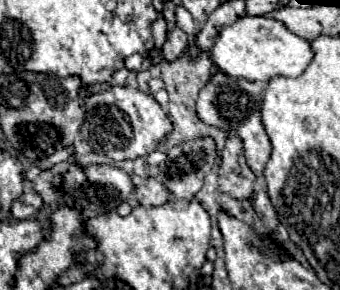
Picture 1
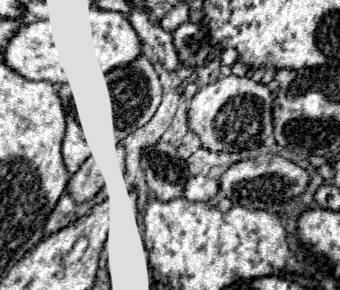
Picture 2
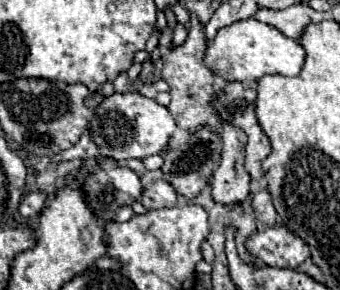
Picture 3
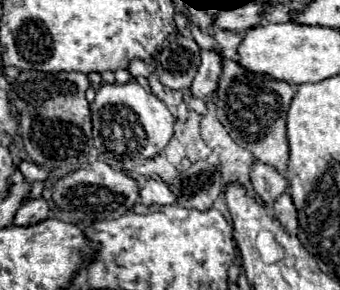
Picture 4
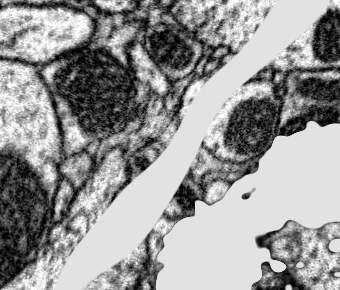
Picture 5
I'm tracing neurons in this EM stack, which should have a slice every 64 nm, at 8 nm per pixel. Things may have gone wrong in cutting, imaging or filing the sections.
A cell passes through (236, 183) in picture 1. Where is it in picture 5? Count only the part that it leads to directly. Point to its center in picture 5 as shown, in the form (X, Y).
(75, 169)

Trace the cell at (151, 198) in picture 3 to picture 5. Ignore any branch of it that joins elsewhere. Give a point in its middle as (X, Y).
(217, 193)

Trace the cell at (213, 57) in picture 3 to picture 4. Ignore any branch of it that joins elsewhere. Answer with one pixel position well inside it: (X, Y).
(294, 53)

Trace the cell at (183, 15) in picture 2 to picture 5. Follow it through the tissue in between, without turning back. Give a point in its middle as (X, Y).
(92, 94)

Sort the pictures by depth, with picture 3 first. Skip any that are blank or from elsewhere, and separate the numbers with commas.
3, 1, 2, 4, 5

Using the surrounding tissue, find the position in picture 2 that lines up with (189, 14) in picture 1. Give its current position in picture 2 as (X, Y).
(173, 9)

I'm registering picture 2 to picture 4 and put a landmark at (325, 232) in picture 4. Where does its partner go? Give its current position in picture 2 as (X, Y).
(13, 234)

